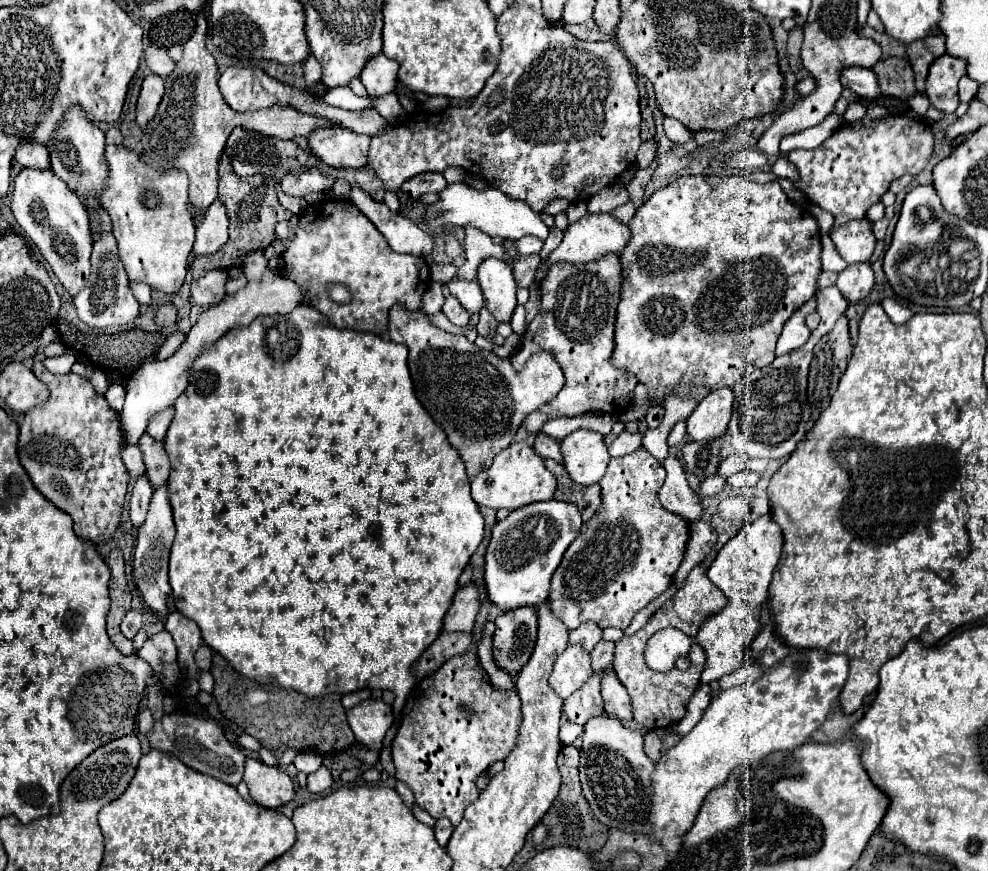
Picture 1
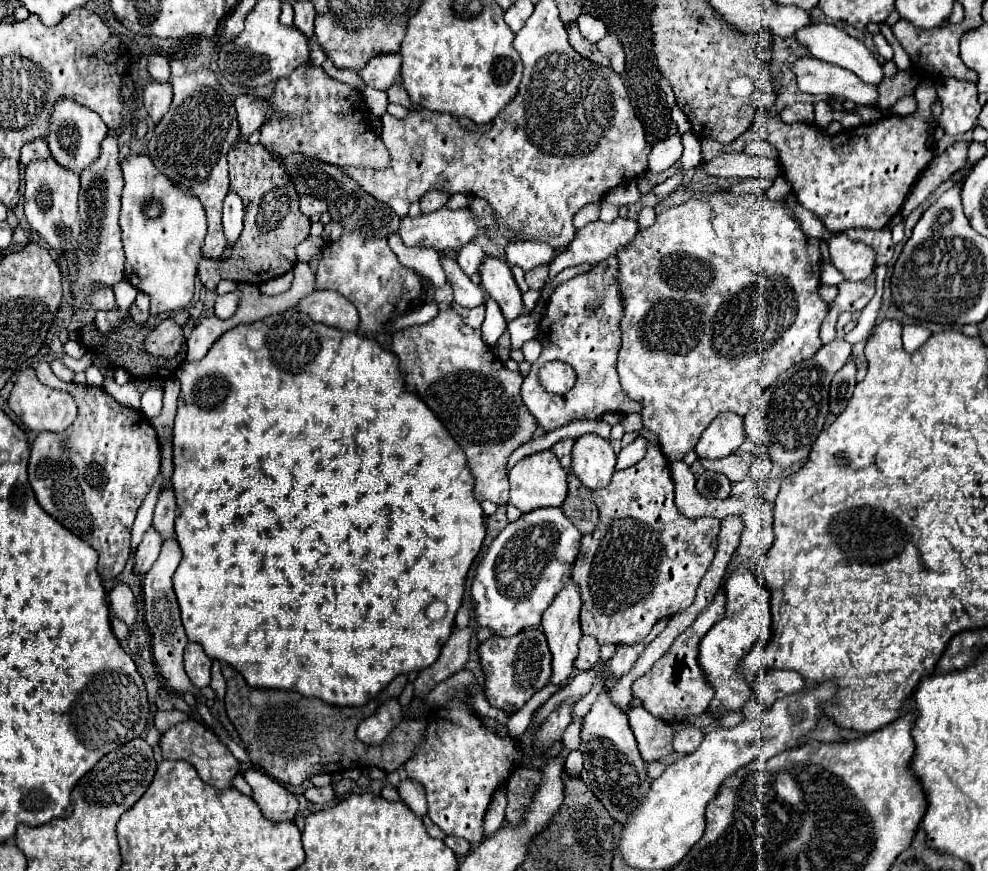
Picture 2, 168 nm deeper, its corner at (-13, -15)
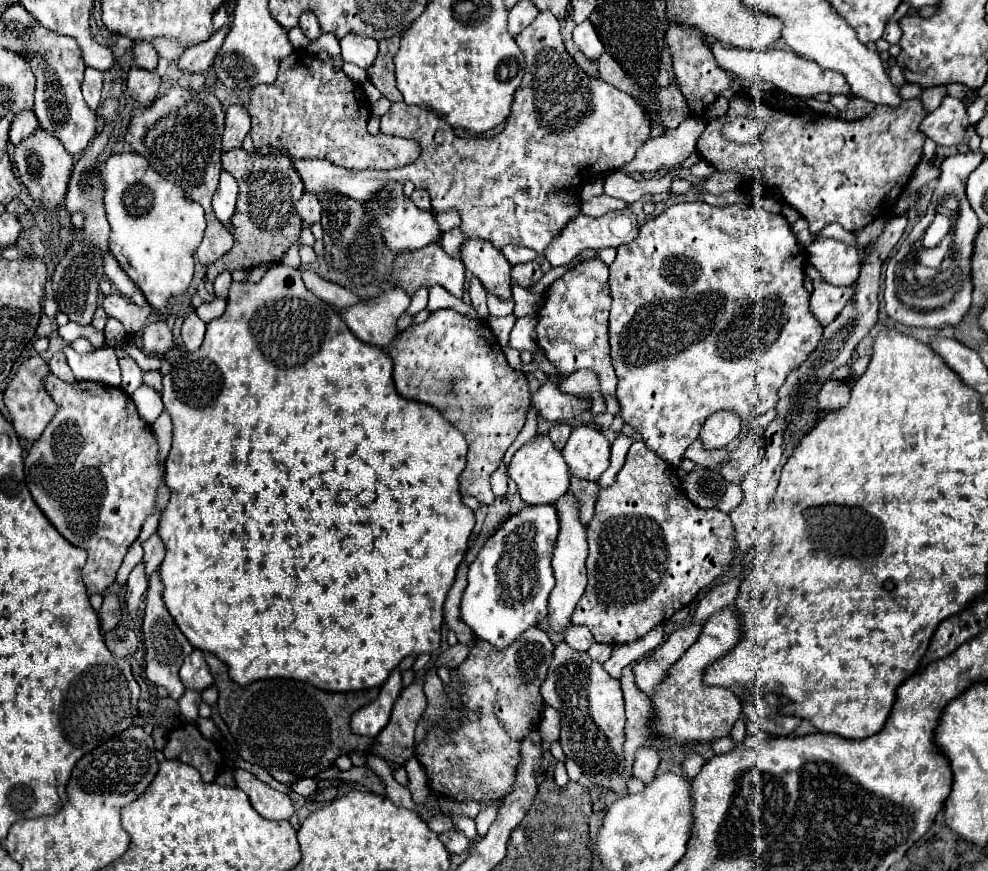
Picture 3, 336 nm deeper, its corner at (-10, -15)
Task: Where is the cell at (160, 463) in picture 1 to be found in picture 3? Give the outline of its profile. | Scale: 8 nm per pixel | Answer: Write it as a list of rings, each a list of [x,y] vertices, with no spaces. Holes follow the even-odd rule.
[[[154,533],[146,543],[144,543],[144,561],[146,561],[146,573],[150,577],[150,573],[154,569],[160,567],[164,559],[164,541],[160,539],[158,533]]]

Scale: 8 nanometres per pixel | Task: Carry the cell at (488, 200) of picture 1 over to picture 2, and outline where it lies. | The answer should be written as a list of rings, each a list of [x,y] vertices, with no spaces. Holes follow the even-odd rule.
[[[441,207],[433,213],[421,213],[417,217],[401,217],[399,223],[399,235],[405,245],[419,245],[419,247],[429,247],[435,251],[445,251],[447,247],[451,249],[461,249],[463,245],[471,243],[479,233],[485,233],[485,227],[479,227],[471,215],[469,209],[447,209]]]

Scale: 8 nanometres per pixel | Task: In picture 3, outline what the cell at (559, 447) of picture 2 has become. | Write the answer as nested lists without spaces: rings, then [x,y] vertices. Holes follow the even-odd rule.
[[[560,423],[560,425],[556,425],[556,427],[552,427],[548,431],[548,437],[554,443],[554,447],[558,451],[562,451],[564,445],[566,445],[566,441],[568,441],[568,437],[570,437],[570,433],[572,433],[572,427],[568,423]]]

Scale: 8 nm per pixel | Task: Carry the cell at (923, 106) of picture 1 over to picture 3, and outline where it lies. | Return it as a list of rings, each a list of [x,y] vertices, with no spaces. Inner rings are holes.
[[[928,87],[928,89],[924,89],[924,93],[922,93],[922,103],[924,103],[926,111],[928,111],[928,113],[934,111],[934,109],[942,103],[944,95],[946,95],[944,87]]]

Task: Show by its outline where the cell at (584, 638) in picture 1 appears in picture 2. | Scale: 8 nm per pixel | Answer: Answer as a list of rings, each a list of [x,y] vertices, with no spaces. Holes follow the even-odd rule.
[[[581,637],[581,643],[579,643],[579,655],[575,659],[575,669],[583,671],[583,669],[591,669],[599,663],[599,643],[597,639],[593,637]]]

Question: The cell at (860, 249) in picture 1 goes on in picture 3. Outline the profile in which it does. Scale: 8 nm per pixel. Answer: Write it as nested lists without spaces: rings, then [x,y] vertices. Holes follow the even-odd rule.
[[[820,239],[808,247],[810,263],[830,285],[852,285],[860,275],[860,251],[836,239]]]

